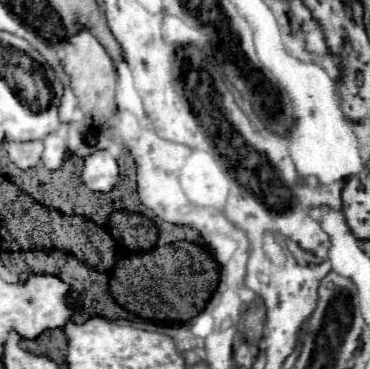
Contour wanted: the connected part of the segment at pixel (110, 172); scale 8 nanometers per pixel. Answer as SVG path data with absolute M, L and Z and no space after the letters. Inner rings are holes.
M107 150L93 152L85 158L81 180L93 192L111 192L119 180L117 158Z

